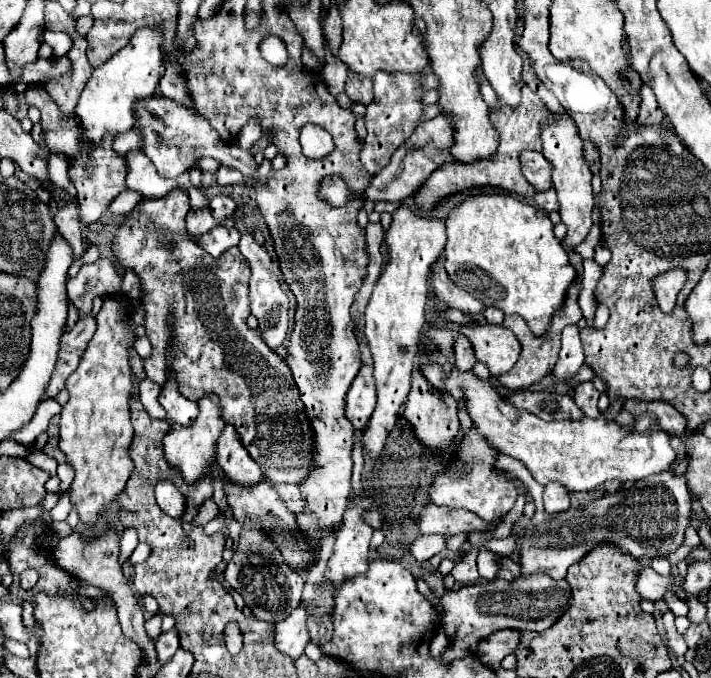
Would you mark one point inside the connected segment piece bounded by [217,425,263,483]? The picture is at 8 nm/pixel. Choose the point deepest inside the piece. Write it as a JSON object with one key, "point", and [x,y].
{"point":[233,457]}

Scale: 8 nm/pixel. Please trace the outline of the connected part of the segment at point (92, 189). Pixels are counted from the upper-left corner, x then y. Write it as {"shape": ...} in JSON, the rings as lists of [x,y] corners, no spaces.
{"shape":[[[35,83],[29,85],[23,93],[23,99],[27,105],[37,107],[41,111],[41,127],[43,127],[43,139],[53,153],[65,153],[69,163],[69,179],[73,181],[77,189],[77,201],[79,201],[79,217],[83,223],[95,223],[111,205],[111,201],[127,189],[127,161],[123,153],[117,153],[113,149],[115,135],[105,135],[99,145],[87,143],[83,129],[79,127],[77,115],[65,117],[57,103],[49,97],[45,91],[45,85]]]}

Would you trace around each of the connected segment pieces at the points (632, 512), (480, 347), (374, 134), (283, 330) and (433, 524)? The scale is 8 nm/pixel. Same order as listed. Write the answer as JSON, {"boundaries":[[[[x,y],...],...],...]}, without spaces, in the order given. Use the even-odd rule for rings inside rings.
{"boundaries":[[[[667,471],[651,475],[649,479],[641,479],[623,493],[605,493],[599,499],[587,501],[587,505],[571,507],[569,511],[557,515],[547,515],[543,511],[543,501],[535,501],[535,515],[529,521],[527,531],[523,531],[519,537],[521,577],[547,573],[549,577],[563,579],[567,567],[603,539],[613,541],[637,557],[669,555],[683,543],[689,515],[691,495],[685,475],[677,477]]],[[[463,325],[461,331],[473,345],[475,357],[489,367],[493,377],[507,373],[519,359],[521,343],[503,325]]],[[[427,65],[421,73],[387,73],[387,71],[377,71],[373,75],[373,101],[367,105],[365,113],[365,125],[367,125],[367,137],[365,137],[365,147],[363,147],[363,167],[367,171],[375,173],[381,171],[391,155],[411,137],[415,127],[421,123],[425,103],[423,103],[423,87],[421,79],[431,73],[431,65]]],[[[237,223],[237,229],[241,231],[241,241],[239,241],[239,251],[245,255],[251,267],[251,279],[249,279],[249,303],[251,303],[251,313],[259,321],[259,333],[263,341],[275,351],[281,347],[287,339],[289,333],[289,295],[285,287],[281,285],[277,271],[275,271],[275,261],[271,255],[265,251],[265,247],[259,247],[255,239],[251,239],[251,233],[243,223]]],[[[429,503],[421,511],[421,533],[441,533],[441,535],[457,535],[457,533],[473,533],[487,529],[491,523],[483,521],[471,511],[465,509],[449,509],[435,503]]]]}

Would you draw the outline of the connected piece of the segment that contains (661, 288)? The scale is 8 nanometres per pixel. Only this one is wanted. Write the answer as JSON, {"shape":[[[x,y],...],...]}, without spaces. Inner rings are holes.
{"shape":[[[669,269],[665,273],[659,273],[653,277],[653,293],[663,313],[671,313],[677,301],[679,291],[683,289],[687,279],[685,269]]]}

